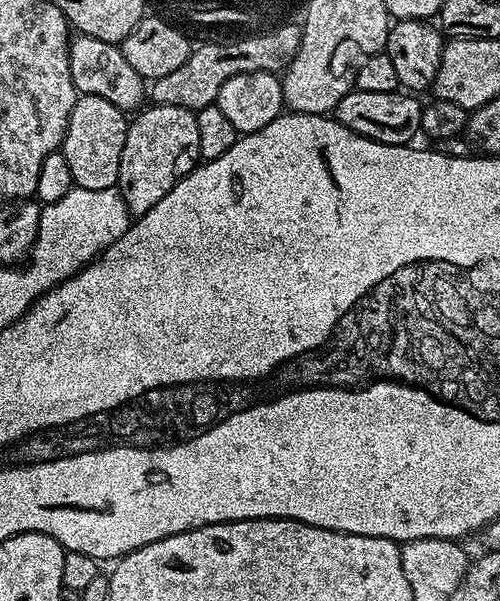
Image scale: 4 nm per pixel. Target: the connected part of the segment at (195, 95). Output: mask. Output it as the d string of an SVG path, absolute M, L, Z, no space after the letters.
M302 27L285 28L282 32L271 34L267 38L253 38L247 42L207 42L204 46L196 45L191 51L189 60L181 64L174 72L154 79L149 86L149 98L156 106L176 106L198 112L206 106L218 103L221 84L233 76L241 76L245 72L269 71L280 73L284 71L295 58L302 42Z

